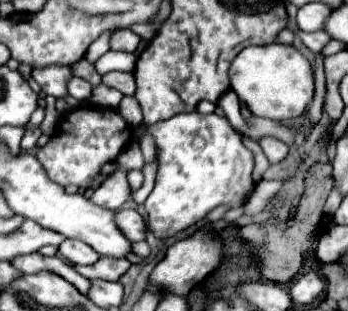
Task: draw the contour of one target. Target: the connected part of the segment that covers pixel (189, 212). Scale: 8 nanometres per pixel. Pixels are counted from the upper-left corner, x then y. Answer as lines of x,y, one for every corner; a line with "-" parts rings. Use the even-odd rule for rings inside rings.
179,113
171,119
165,121
157,121
153,125
145,125
145,127
137,127
133,129
133,139
139,141
141,135
151,135
157,147
157,161
159,161
159,169
157,169
157,179
155,179
155,187
149,193
145,205
147,211
147,223
149,229
155,233
155,237
159,239
167,239
171,235
175,235
181,229
187,229
189,225
195,225
197,221
201,221
211,209
219,207
219,205
227,205
229,209
241,207
245,201
245,195
253,189
253,153
243,145
243,137
229,125
229,121
225,117
219,117
215,113
211,115
201,115
201,113

